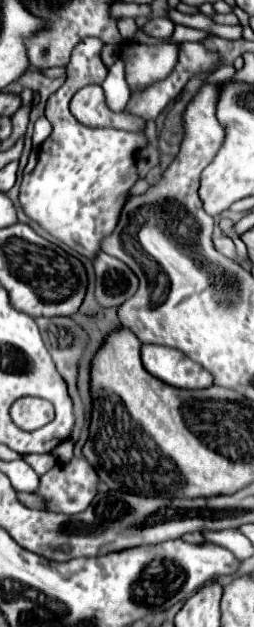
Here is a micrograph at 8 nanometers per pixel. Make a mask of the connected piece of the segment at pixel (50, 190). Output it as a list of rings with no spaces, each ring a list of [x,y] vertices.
[[[96,37],[82,39],[72,51],[70,61],[66,65],[66,81],[64,85],[50,95],[46,105],[46,119],[52,123],[50,137],[40,145],[38,163],[30,171],[30,175],[22,177],[20,185],[20,207],[22,211],[36,221],[44,231],[48,231],[52,237],[74,249],[76,253],[94,259],[94,255],[100,251],[100,241],[114,231],[118,223],[118,215],[130,197],[130,187],[136,183],[136,153],[140,147],[146,145],[144,133],[126,133],[112,127],[86,127],[80,125],[80,121],[70,113],[70,99],[74,93],[86,85],[101,85],[108,75],[108,69],[104,67],[100,56],[104,43]]]

